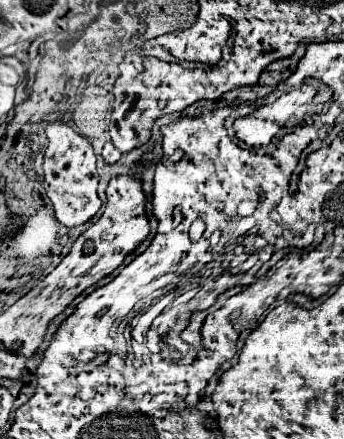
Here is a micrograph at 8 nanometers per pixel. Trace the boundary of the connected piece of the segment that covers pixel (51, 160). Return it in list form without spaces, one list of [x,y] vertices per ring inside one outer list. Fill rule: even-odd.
[[[54,122],[46,126],[48,136],[48,148],[44,152],[44,188],[46,194],[54,206],[58,222],[64,226],[78,226],[90,220],[100,210],[100,198],[98,198],[98,186],[100,186],[100,174],[98,174],[98,160],[104,162],[100,154],[94,152],[92,142],[76,134],[68,124]]]

